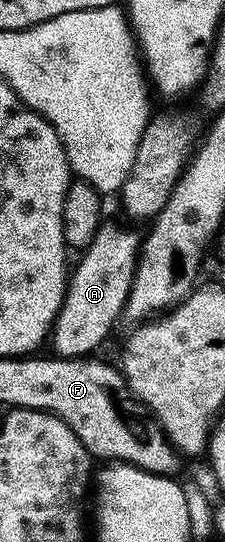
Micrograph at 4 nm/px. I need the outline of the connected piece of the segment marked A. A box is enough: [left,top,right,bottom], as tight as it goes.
[50,220,142,358]

